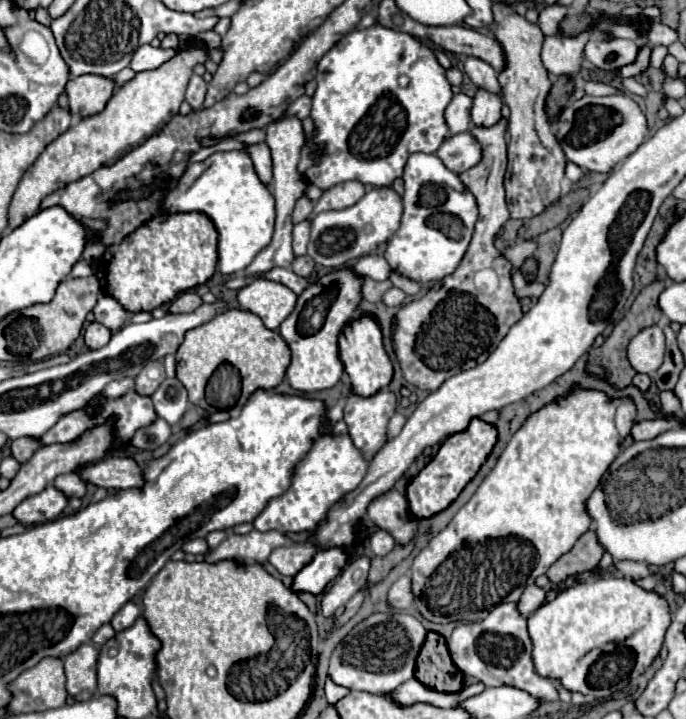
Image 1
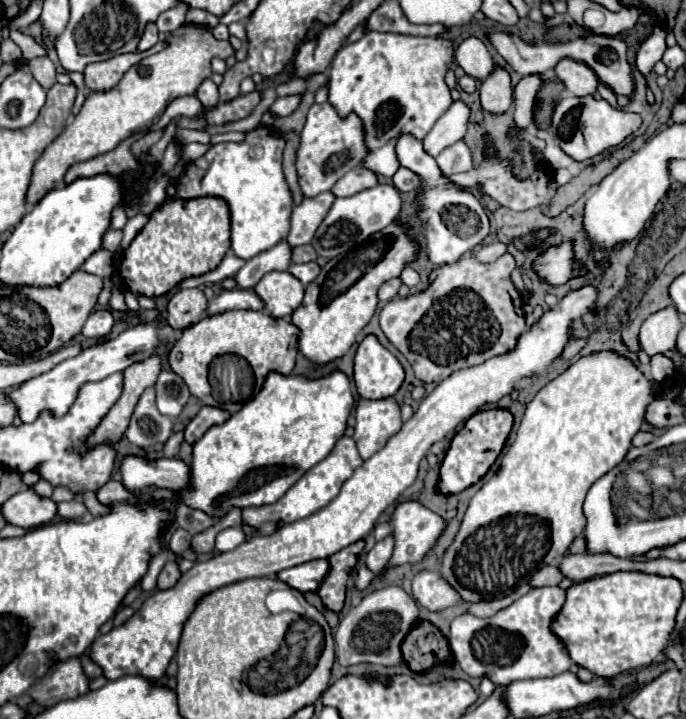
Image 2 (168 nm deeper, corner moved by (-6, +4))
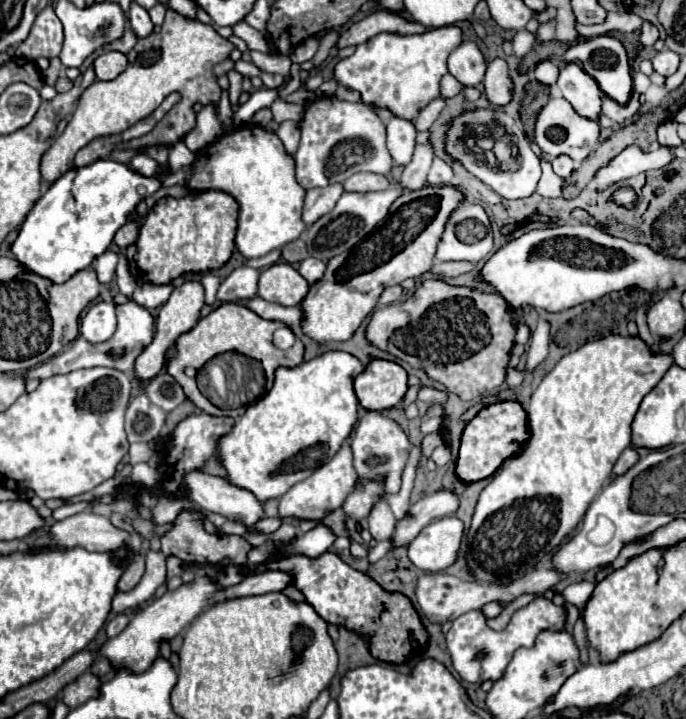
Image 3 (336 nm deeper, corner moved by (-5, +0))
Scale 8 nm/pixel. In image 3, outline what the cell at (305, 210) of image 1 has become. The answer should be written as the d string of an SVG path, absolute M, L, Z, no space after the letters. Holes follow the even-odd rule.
M337 97L315 99L305 107L299 127L301 143L293 159L295 177L303 189L343 183L359 171L385 175L393 167L393 159L385 147L385 125L379 115L363 103L349 103Z

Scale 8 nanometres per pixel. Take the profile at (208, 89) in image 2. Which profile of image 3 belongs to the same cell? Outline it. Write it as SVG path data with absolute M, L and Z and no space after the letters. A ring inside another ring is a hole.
M207 103L197 113L195 127L185 135L185 145L196 154L199 149L205 148L205 145L211 145L219 139L221 139L221 123L215 115L215 105Z

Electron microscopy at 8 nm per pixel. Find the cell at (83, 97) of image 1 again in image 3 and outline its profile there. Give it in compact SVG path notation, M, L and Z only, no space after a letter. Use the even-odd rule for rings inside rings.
M117 51L103 53L95 59L95 75L101 81L113 81L127 69L127 57Z

